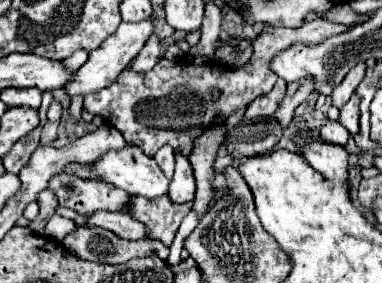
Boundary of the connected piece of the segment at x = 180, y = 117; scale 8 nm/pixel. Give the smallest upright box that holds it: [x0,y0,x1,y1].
[84,20,346,156]

